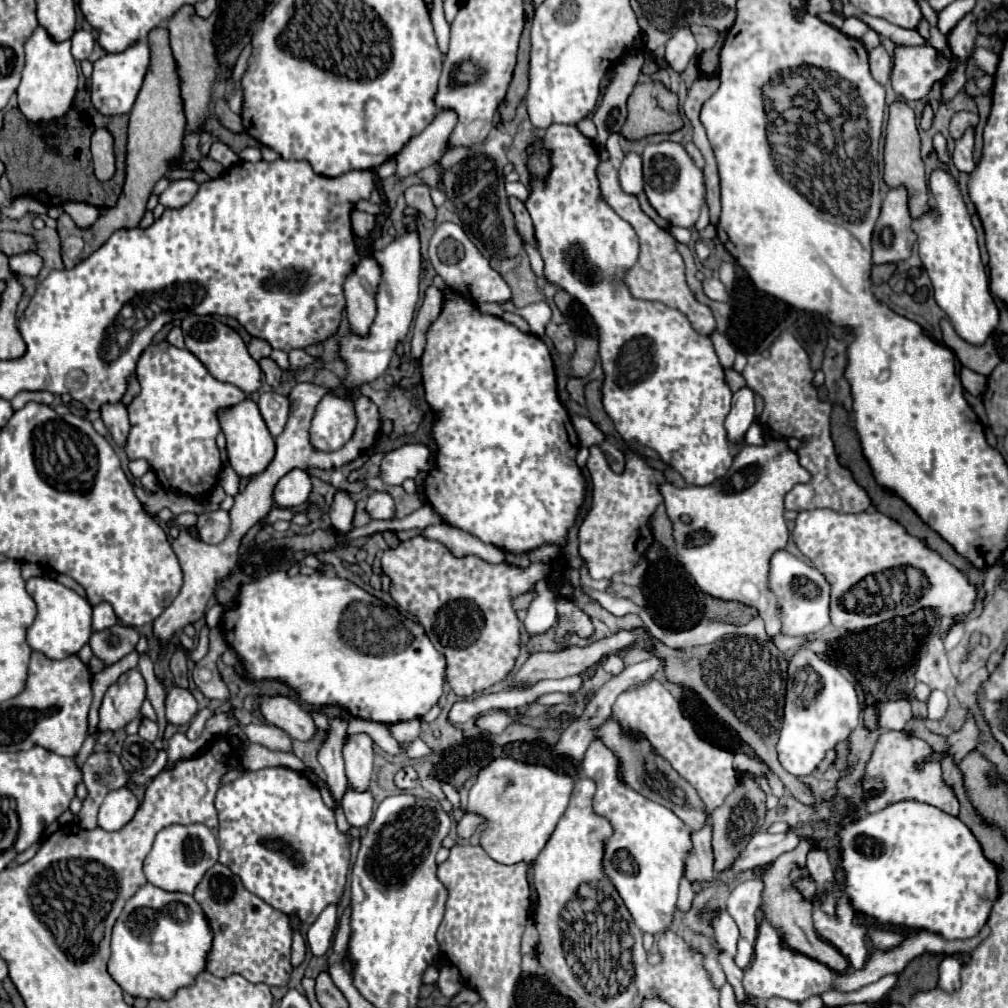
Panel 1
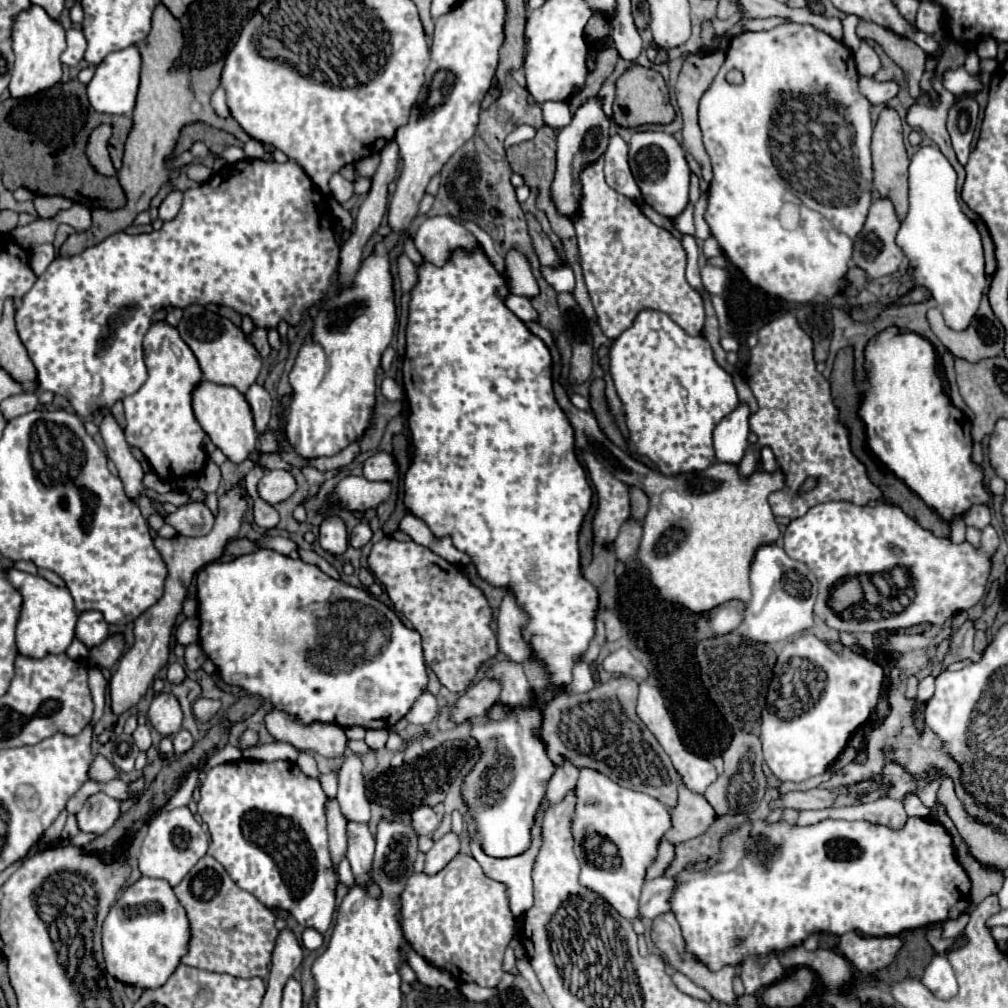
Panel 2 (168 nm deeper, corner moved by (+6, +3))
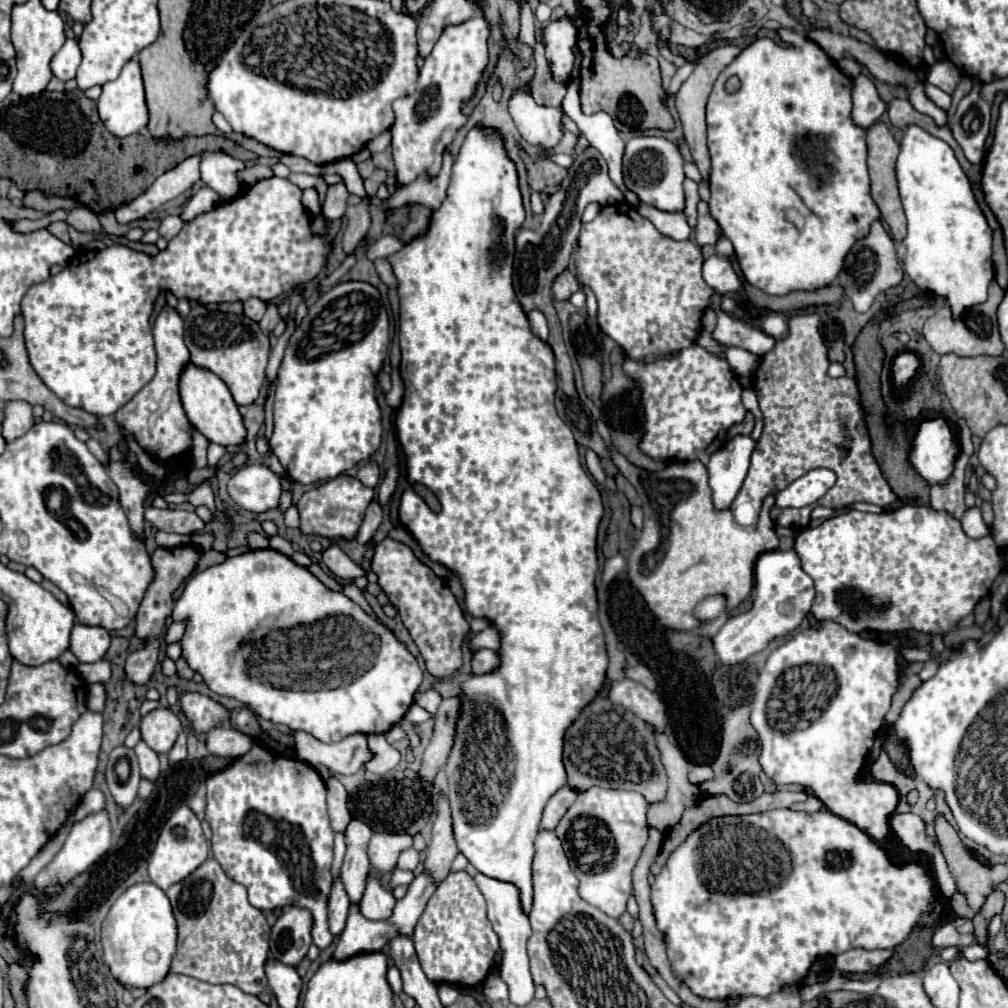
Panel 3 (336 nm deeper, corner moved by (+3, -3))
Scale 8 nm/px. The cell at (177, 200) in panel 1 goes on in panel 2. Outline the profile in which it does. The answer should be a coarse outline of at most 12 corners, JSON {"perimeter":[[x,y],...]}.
{"perimeter":[[181,192],[171,194],[159,206],[163,222],[173,220],[181,208]]}

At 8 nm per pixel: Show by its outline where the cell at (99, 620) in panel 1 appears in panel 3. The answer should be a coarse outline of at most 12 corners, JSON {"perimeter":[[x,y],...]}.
{"perimeter":[[76,624],[70,650],[80,662],[98,662],[110,648],[100,626]]}

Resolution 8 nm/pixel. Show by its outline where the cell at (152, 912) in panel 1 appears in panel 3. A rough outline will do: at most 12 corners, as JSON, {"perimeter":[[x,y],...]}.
{"perimeter":[[156,884],[130,886],[102,924],[126,988],[170,974],[176,918]]}

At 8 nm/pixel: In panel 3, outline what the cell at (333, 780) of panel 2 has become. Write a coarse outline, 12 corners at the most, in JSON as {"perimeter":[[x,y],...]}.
{"perimeter":[[335,834],[334,858],[331,866],[333,878],[340,874],[346,845],[344,835]]}

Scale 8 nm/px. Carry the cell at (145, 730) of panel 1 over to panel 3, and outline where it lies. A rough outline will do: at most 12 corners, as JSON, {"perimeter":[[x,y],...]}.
{"perimeter":[[138,742],[138,756],[142,776],[156,780],[160,774],[158,754],[148,744]]}

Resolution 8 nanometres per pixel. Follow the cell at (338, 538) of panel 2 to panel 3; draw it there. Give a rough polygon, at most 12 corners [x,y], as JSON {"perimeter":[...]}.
{"perimeter":[[332,544],[322,552],[322,562],[338,578],[364,576],[362,566]]}

